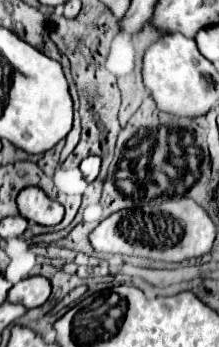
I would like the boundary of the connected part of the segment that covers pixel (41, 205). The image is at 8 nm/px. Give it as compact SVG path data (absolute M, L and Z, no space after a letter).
M26 187L20 191L18 209L24 219L38 225L58 225L64 217L64 207L38 187Z

